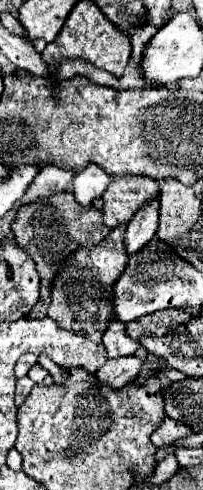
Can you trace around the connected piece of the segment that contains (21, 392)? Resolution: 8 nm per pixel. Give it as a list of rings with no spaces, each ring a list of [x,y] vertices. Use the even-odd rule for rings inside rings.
[[[24,376],[24,378],[18,380],[18,384],[16,384],[16,404],[18,406],[22,406],[22,402],[26,400],[26,396],[30,394],[32,386],[34,386],[34,382],[28,380],[28,376]]]

